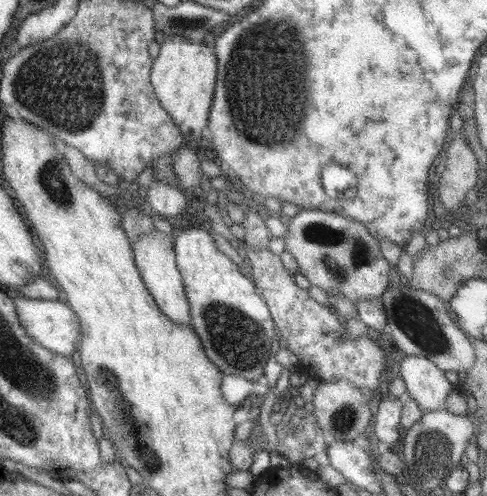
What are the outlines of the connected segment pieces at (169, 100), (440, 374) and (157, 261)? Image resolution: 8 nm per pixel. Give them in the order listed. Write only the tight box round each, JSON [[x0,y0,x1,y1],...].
[[152,35,219,145],[400,356,455,413],[133,231,191,326]]

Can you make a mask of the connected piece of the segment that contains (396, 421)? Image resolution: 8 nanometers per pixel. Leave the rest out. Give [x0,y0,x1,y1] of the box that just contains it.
[375,396,404,449]

